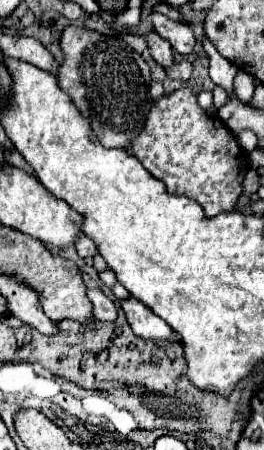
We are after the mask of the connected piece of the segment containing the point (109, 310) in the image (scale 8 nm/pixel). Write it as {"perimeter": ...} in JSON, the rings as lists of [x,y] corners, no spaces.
{"perimeter":[[[88,290],[90,302],[94,304],[94,318],[102,322],[114,322],[116,320],[116,306],[110,298],[106,298],[100,290]]]}

